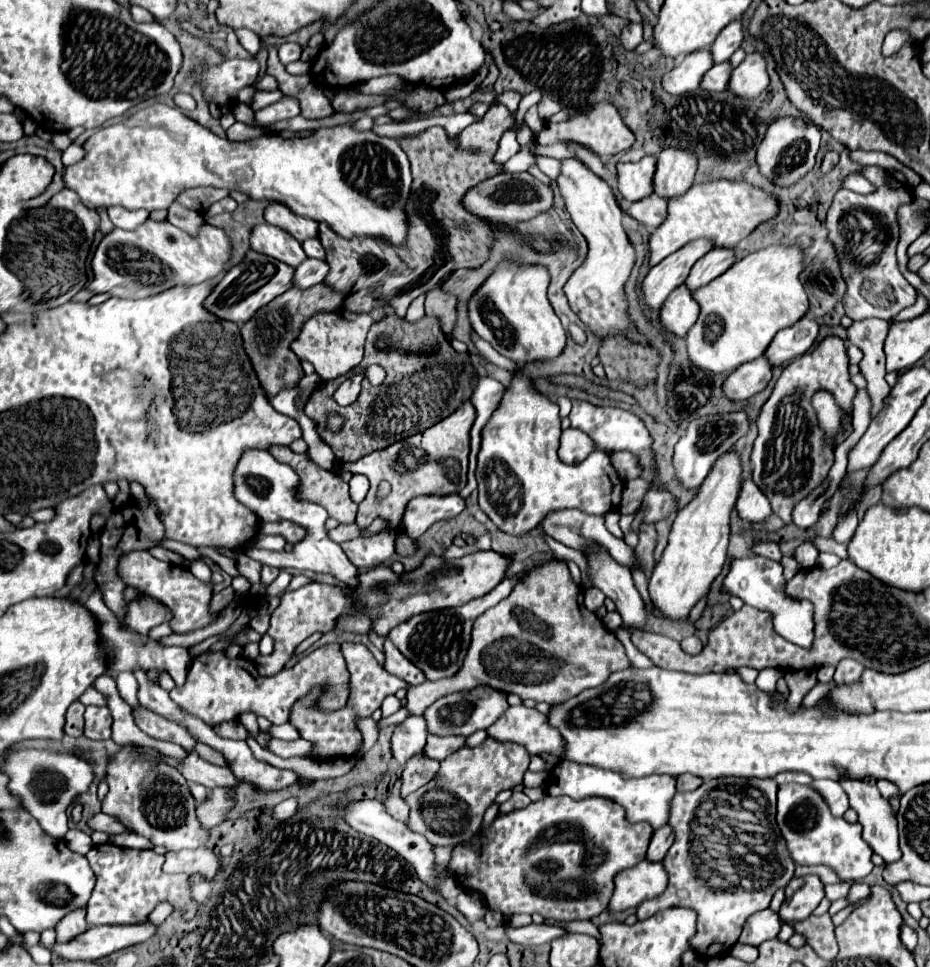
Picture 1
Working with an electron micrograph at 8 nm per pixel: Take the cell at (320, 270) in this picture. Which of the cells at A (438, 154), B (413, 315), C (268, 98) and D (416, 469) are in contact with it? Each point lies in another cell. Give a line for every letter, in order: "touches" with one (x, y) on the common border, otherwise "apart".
A: touches (327, 271)
B: apart
C: apart
D: apart

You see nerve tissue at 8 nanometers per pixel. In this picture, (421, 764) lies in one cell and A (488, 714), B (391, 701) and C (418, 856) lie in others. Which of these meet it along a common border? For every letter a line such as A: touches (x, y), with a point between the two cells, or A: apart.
A: apart
B: apart
C: apart

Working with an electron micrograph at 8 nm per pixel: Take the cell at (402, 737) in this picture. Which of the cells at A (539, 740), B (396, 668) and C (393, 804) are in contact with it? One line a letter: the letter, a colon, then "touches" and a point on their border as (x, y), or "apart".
A: apart
B: apart
C: apart

